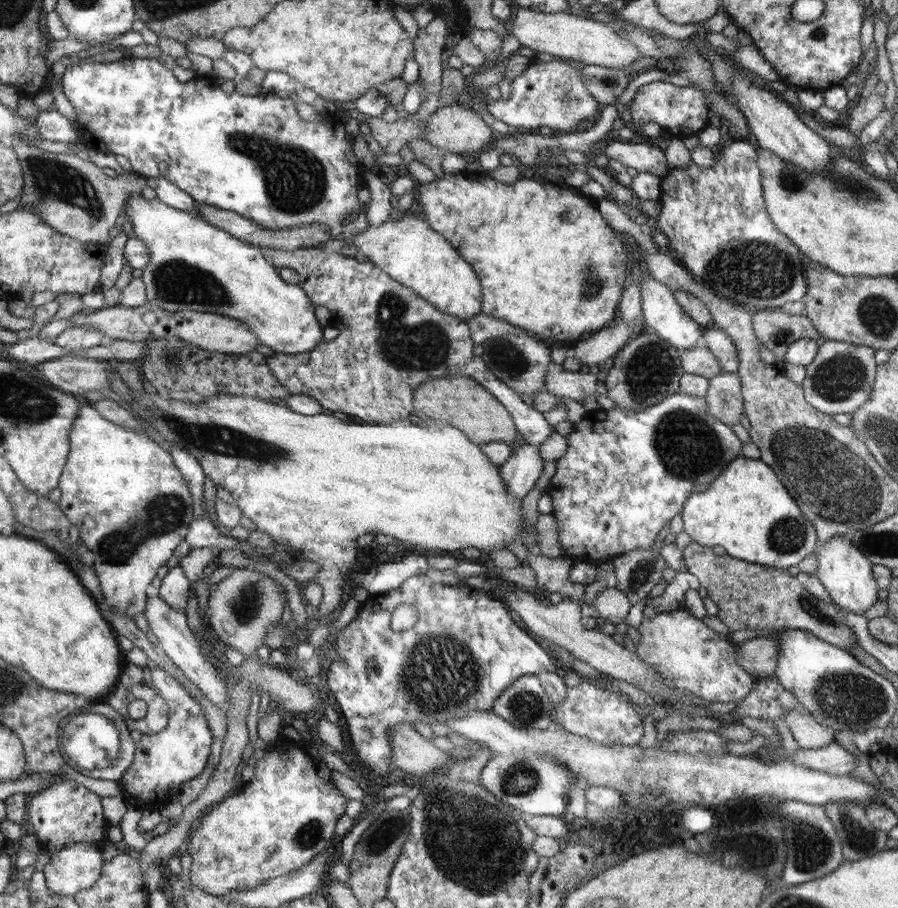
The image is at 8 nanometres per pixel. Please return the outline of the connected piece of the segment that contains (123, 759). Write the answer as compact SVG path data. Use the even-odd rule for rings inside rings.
M94 702L91 704L90 709L109 718L116 725L121 740L120 752L106 768L78 770L78 772L82 772L84 776L91 776L92 778L119 781L133 763L137 743L130 736L131 730L127 727L124 717L119 712L116 712L109 704L105 702Z

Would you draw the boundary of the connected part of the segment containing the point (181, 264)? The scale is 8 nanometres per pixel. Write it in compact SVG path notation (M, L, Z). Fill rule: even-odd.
M131 194L125 211L123 220L132 222L136 238L143 240L149 250L149 261L141 276L148 302L166 310L190 309L196 312L218 313L245 322L261 344L276 353L310 353L323 343L324 328L318 323L312 299L307 291L282 279L278 268L265 261L260 247L242 242L228 231L206 222L202 217L168 206L158 198L149 199L142 194Z

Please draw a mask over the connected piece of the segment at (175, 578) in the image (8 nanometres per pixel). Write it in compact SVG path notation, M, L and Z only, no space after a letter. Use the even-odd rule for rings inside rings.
M177 565L164 576L160 588L155 592L160 598L165 599L174 610L186 614L192 586L194 582L188 580L181 566Z

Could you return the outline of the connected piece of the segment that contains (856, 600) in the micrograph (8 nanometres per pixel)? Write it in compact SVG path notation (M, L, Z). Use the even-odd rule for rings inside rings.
M834 536L820 544L817 554L818 578L825 586L830 598L844 611L864 615L878 601L879 586L872 576L872 562L858 546L854 546L846 536Z

